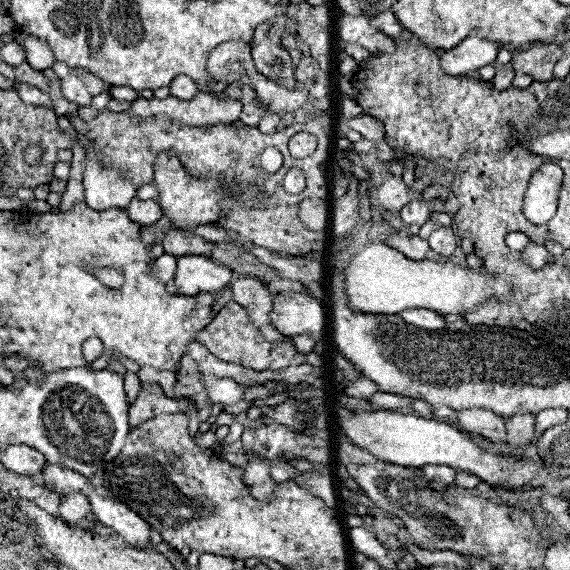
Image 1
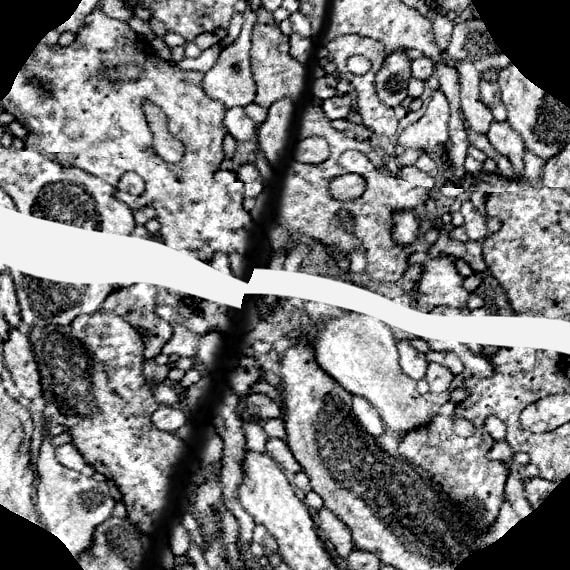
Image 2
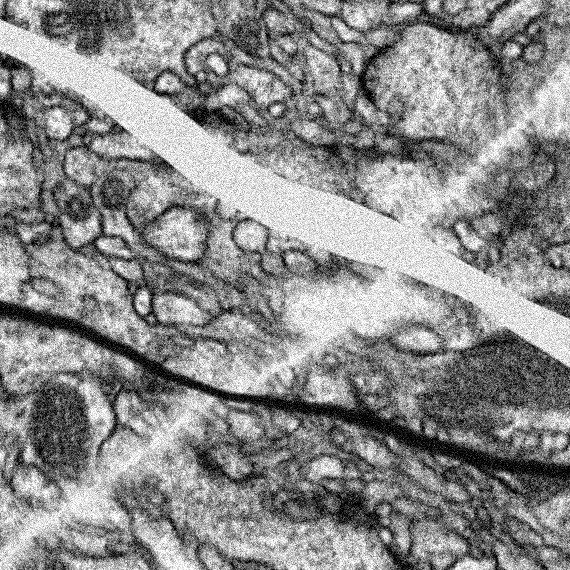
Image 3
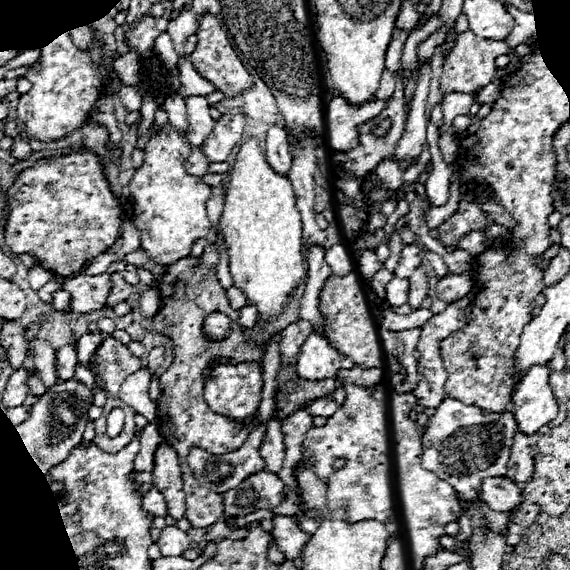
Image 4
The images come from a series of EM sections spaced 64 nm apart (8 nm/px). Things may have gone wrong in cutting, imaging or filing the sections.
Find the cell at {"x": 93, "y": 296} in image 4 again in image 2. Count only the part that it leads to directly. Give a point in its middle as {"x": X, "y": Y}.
{"x": 430, "y": 133}

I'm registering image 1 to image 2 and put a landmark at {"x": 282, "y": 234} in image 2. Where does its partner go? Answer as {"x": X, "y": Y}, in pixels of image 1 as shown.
{"x": 289, "y": 259}

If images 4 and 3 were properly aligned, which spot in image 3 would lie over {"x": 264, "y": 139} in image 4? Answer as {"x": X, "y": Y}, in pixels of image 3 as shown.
{"x": 424, "y": 324}

